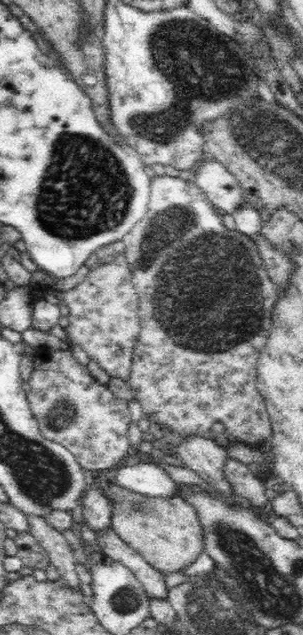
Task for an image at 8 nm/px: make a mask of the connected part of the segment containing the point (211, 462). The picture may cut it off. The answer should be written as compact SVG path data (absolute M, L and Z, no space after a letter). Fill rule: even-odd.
M185 434L176 451L176 461L179 464L196 471L197 475L217 487L223 495L233 496L234 491L224 478L224 463L228 454L218 443L198 434Z

